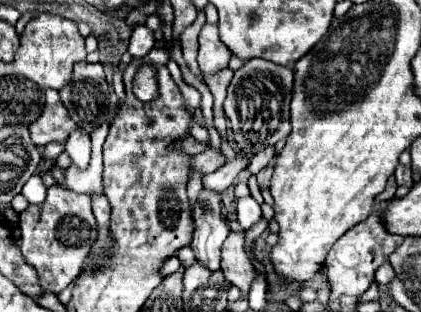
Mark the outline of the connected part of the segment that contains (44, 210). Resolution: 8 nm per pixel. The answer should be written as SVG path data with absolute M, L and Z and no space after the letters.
M54 184L40 206L28 206L20 214L20 250L30 266L36 268L40 284L46 292L62 292L78 274L88 258L90 246L98 238L96 218L92 214L92 196L78 194Z

